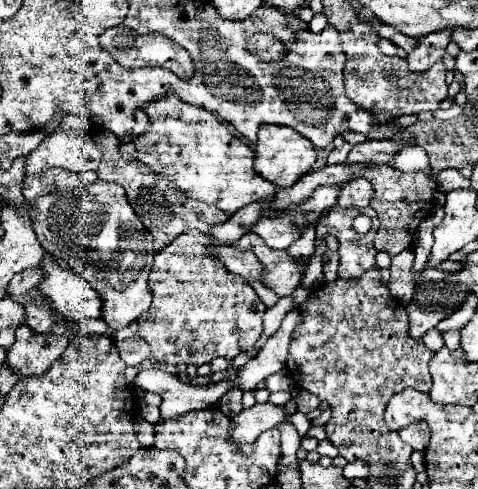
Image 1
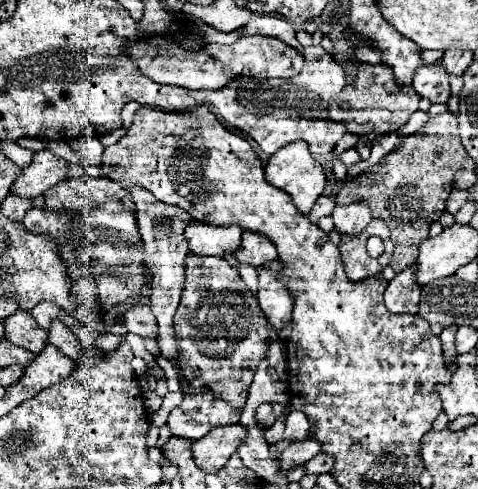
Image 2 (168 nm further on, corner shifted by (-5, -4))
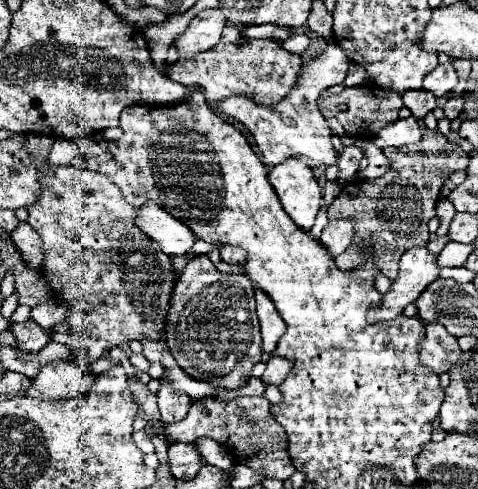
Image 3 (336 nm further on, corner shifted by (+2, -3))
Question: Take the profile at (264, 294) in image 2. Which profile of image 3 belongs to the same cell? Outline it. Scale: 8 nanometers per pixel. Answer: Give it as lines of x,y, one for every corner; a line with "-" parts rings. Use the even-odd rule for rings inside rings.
256,289
254,299
256,299
256,313
258,313
260,329
262,329
262,349
272,353
276,349
278,339
284,335
286,325
278,309
272,305
272,299
266,293

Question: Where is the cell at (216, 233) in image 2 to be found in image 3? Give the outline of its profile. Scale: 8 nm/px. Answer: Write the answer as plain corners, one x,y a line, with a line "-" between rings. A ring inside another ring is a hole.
156,203
142,205
138,209
136,221
138,221
140,229
152,241
156,241
160,245
160,249
166,255
170,255
170,257
174,257
174,255
186,255
188,249
198,239
192,233
192,229
188,229
188,225
184,225
182,221
178,221
176,217
172,217
170,213
166,213

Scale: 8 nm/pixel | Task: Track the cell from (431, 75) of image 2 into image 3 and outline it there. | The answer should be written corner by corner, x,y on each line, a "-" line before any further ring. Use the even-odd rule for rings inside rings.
412,89
402,95
404,105
414,113
414,117
422,119
428,111
436,109
436,97
430,91
424,89

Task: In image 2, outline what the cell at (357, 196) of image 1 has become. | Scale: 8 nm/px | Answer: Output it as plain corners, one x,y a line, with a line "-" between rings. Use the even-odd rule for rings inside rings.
353,202
349,206
335,206
333,222
337,232
347,236
359,236
371,222
371,210
363,202

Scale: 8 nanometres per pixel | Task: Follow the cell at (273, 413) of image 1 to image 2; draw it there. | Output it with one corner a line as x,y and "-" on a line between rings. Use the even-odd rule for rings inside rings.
239,424
223,426
223,428
213,428
209,434
193,442
193,458
195,464
201,470
215,472
225,466
229,456
235,452
235,448
243,442
247,430

